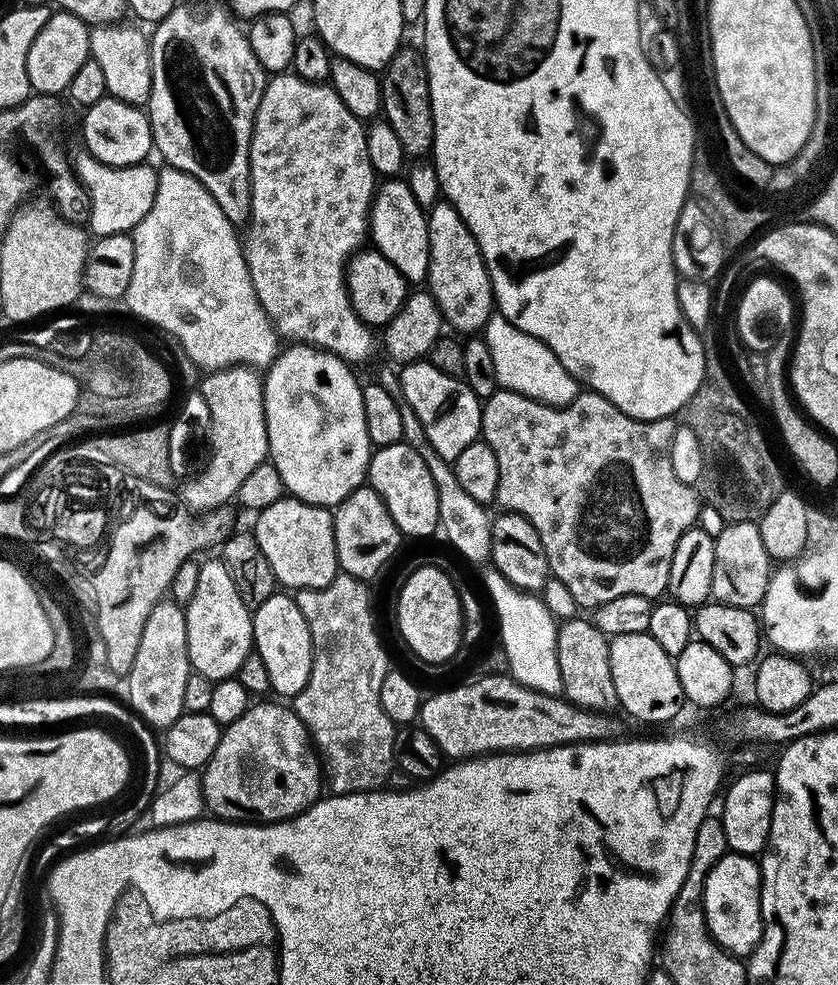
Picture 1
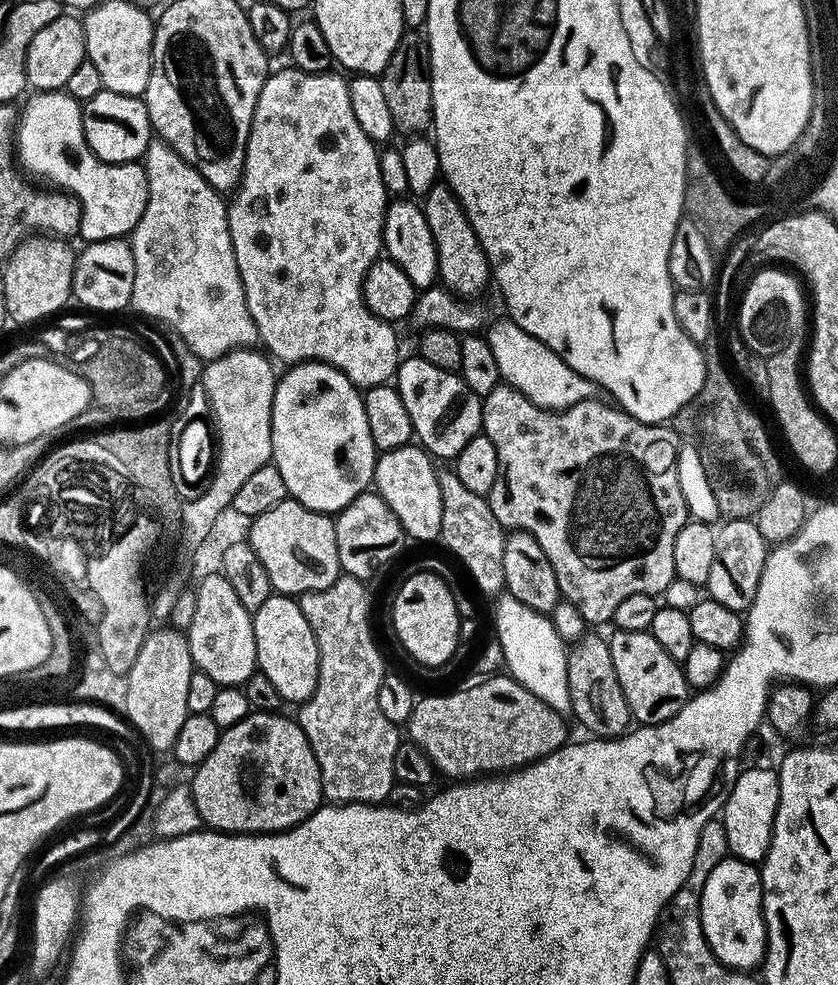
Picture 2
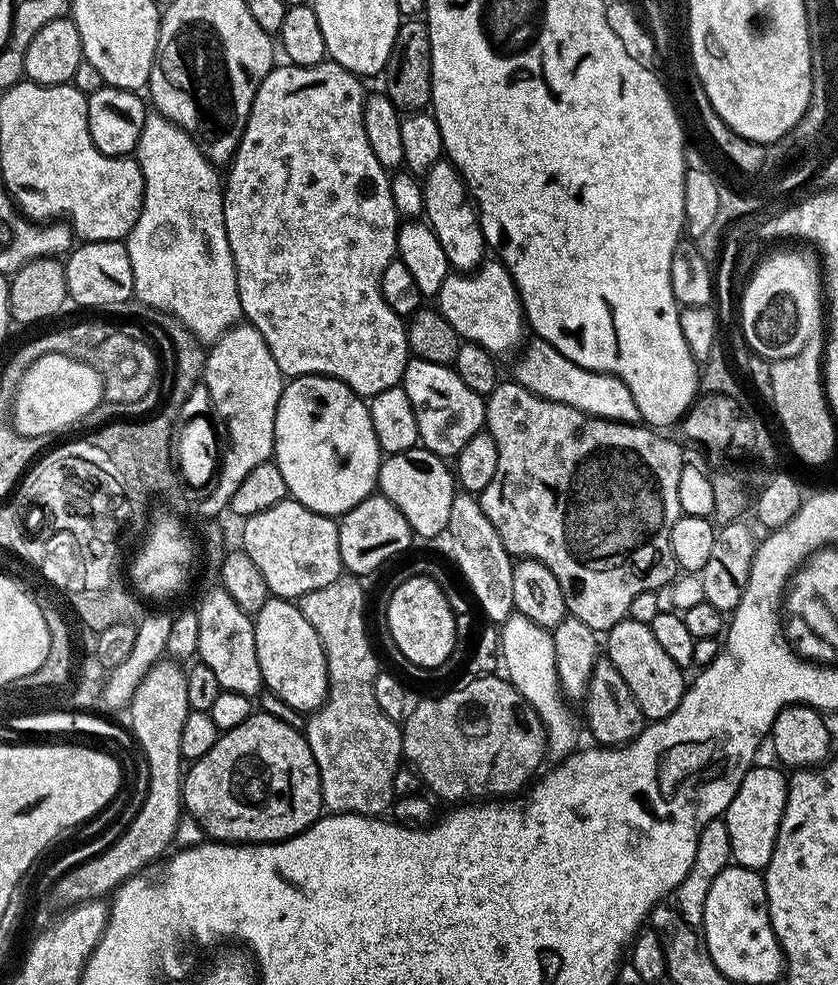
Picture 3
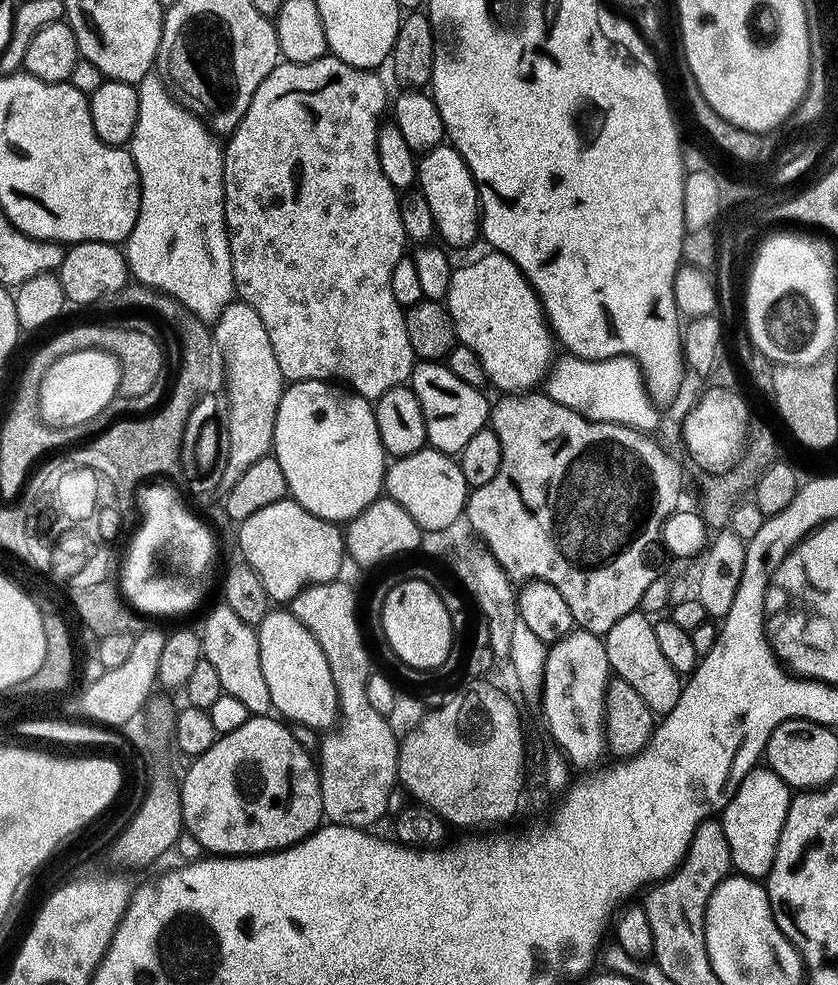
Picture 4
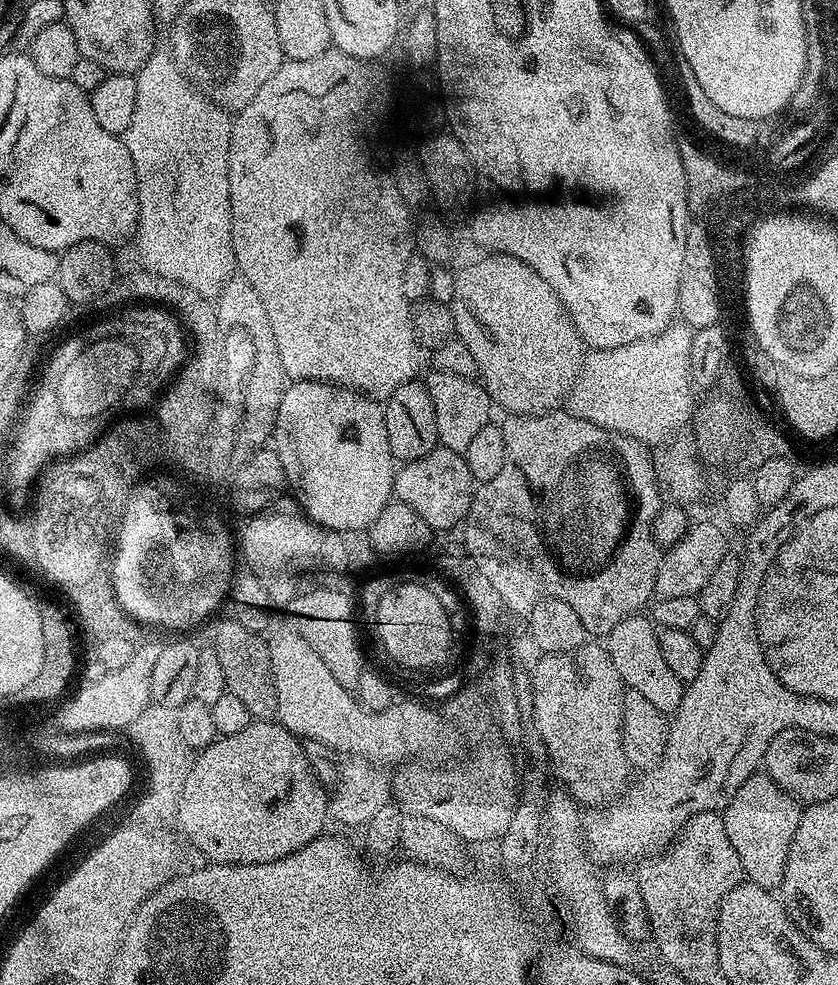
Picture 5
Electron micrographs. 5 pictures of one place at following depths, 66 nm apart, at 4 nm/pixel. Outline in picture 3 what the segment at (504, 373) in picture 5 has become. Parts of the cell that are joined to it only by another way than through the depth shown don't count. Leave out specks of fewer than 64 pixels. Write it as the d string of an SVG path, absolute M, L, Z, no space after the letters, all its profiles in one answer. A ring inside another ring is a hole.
M489 259L471 274L449 274L446 282L442 282L440 291L436 293L434 304L459 337L464 340L473 340L475 344L481 344L487 352L499 354L499 352L508 352L511 348L518 347L519 349L525 339L526 321L524 309L520 306L520 296L516 292L516 283L499 259Z

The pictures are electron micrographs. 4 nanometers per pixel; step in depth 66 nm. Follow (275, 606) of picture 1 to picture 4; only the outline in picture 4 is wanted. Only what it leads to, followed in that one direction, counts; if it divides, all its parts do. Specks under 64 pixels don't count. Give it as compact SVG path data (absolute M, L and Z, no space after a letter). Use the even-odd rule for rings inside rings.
M270 610L256 628L256 637L262 678L266 678L272 708L293 725L305 724L308 728L331 729L337 723L336 712L338 716L336 683L332 681L328 659L322 646L318 646L314 634L310 634L310 630L298 622L292 611Z

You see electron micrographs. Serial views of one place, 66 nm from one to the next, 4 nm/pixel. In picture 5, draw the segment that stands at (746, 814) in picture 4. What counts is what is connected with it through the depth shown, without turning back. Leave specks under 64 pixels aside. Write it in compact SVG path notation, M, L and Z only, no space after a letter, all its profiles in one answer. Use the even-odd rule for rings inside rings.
M757 774L742 782L722 815L730 846L734 846L743 875L751 883L772 890L784 879L790 842L796 833L800 814L797 801L787 796L767 774Z

